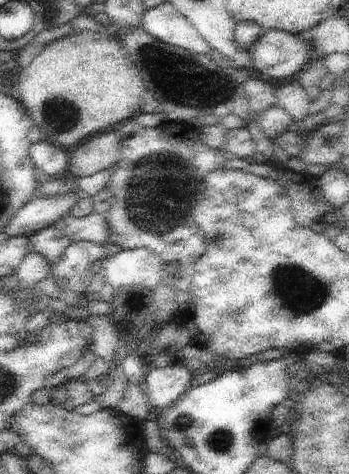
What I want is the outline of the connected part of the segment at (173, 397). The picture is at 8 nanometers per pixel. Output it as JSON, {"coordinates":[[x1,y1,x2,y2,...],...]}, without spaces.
{"coordinates":[[178,363,146,371,142,390,151,407,170,408,191,388,193,374,185,365]]}

